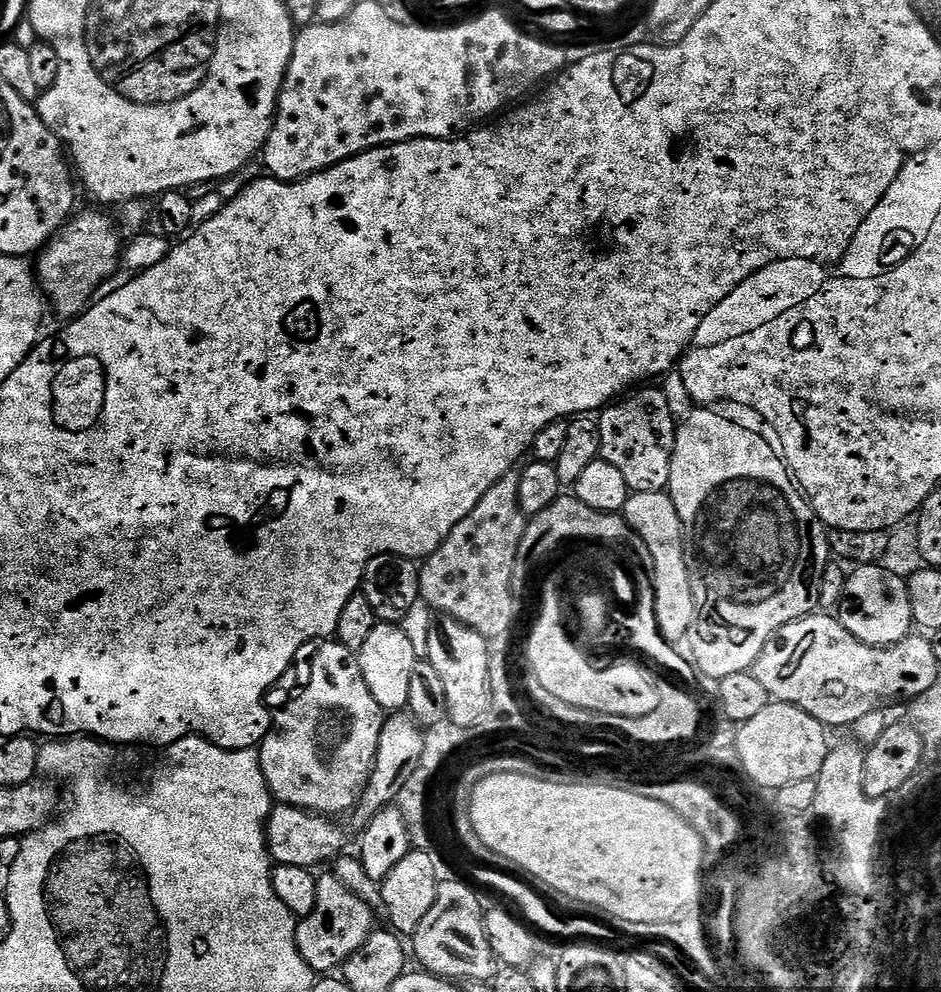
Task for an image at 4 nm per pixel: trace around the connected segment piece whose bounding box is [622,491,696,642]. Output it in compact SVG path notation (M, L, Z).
M667 491L654 494L631 493L622 515L627 520L629 529L639 540L646 542L650 555L654 557L650 575L656 595L656 617L660 633L670 642L683 641L696 620L696 607L684 553L684 523L678 518L678 510L674 510L672 497Z

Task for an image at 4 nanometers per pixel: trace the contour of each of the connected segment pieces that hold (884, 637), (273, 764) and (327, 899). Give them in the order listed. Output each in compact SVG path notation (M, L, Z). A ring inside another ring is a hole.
M883 563L861 564L853 567L844 581L842 599L838 605L838 619L854 638L870 646L885 648L913 635L914 621L910 610L908 581L886 570Z
M324 642L312 656L312 669L308 672L308 685L284 709L275 713L272 731L259 745L262 774L273 797L279 803L292 804L329 818L340 818L343 812L357 807L364 787L372 776L378 746L386 731L386 713L374 702L366 678L362 678L360 657L346 650L338 642Z
M335 874L321 875L318 879L318 902L314 902L314 910L306 914L297 923L296 941L302 958L317 974L332 974L343 969L344 964L354 954L354 950L362 947L362 942L370 938L377 927L373 909L358 894L346 890L342 882L338 882Z

